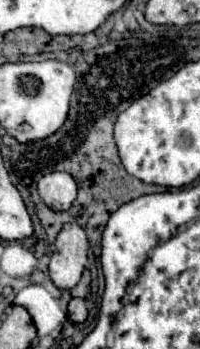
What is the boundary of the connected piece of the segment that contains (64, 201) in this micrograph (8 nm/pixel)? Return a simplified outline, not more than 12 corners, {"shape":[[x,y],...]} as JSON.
{"shape":[[49,173],[39,195],[53,211],[67,211],[77,197],[69,173]]}

